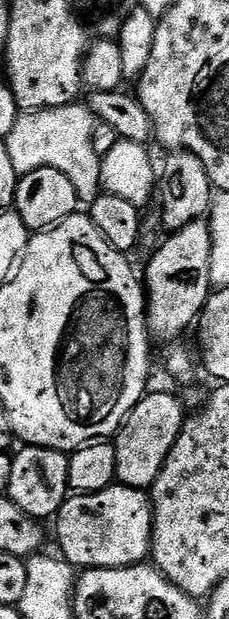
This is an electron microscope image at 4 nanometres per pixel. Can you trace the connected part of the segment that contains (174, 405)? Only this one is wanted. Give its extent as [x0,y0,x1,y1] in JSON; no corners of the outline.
[113,393,188,491]

